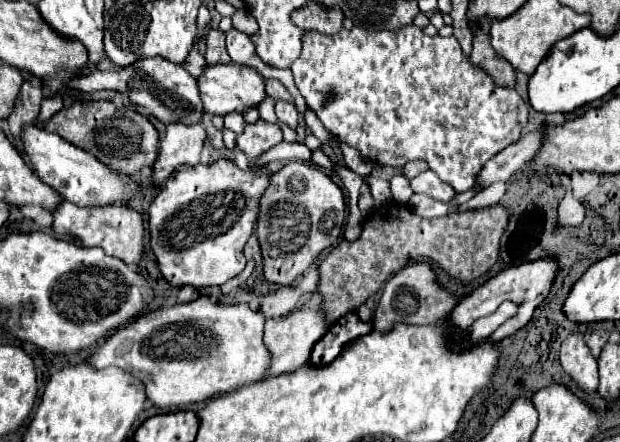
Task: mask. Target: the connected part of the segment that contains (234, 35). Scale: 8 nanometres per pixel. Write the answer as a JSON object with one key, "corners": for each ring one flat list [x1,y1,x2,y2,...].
{"corners":[[232,28,226,34,226,50,228,50,230,60,234,64,256,68,264,78,276,78,278,70,276,68,268,68,264,62,260,62,258,54,254,54,254,44,250,42,248,34,242,34,242,32]]}

